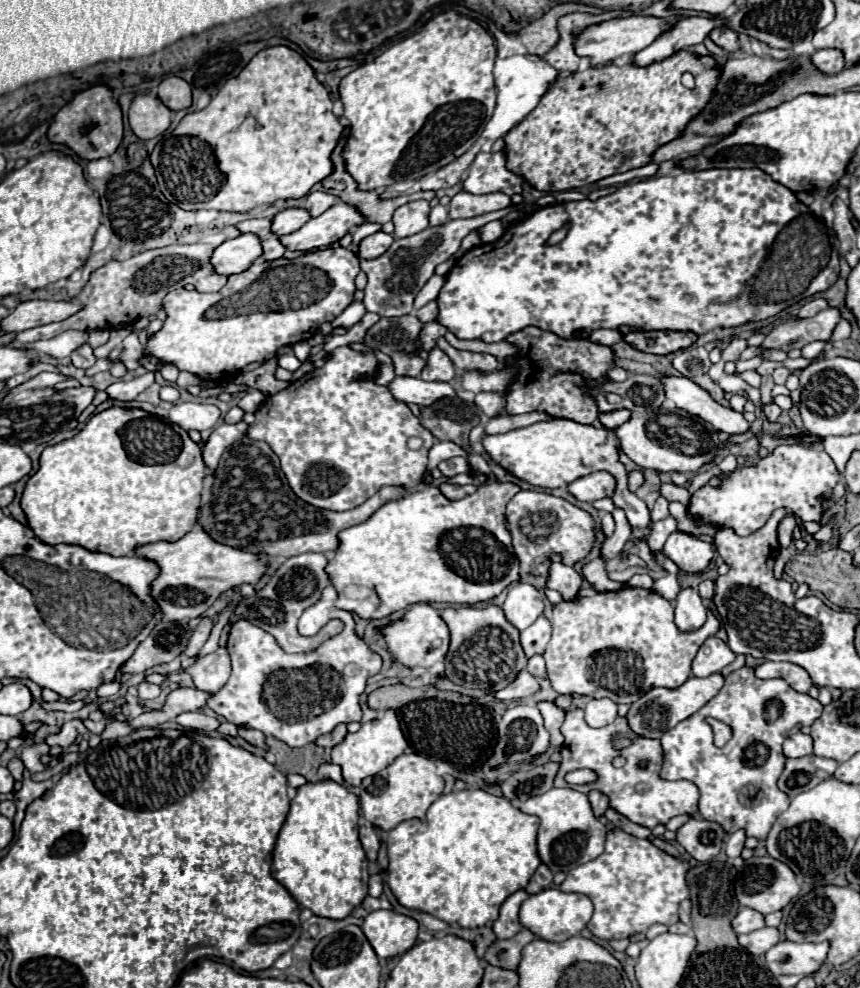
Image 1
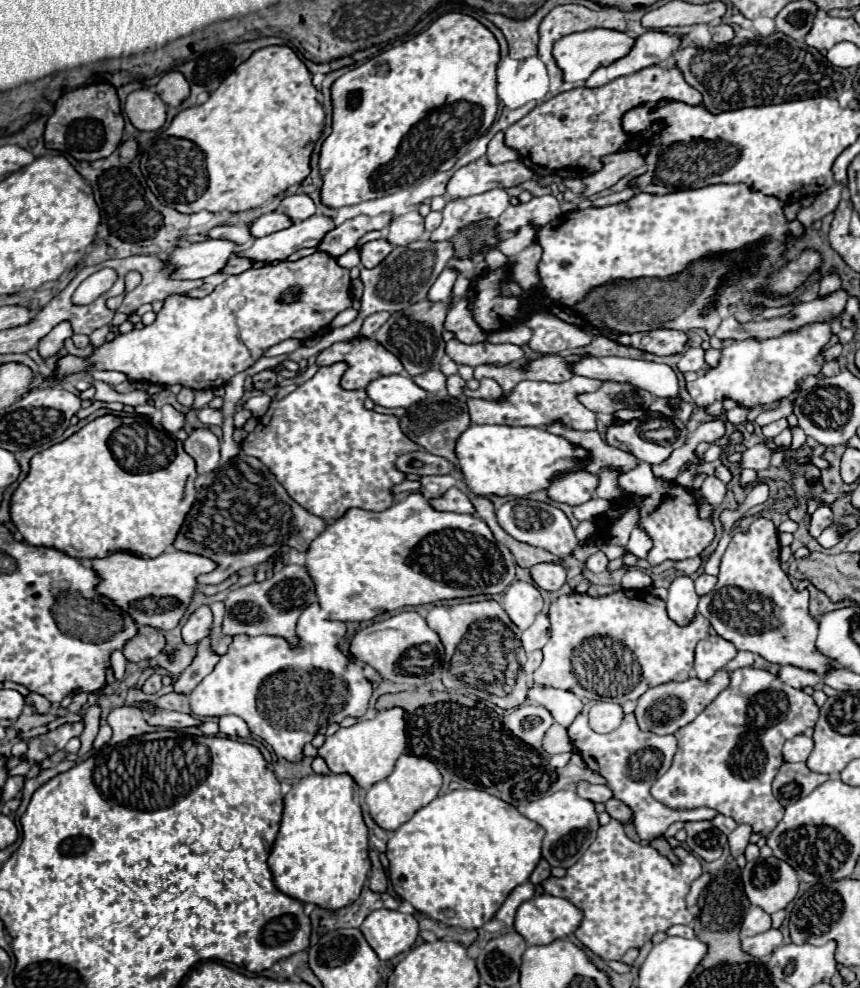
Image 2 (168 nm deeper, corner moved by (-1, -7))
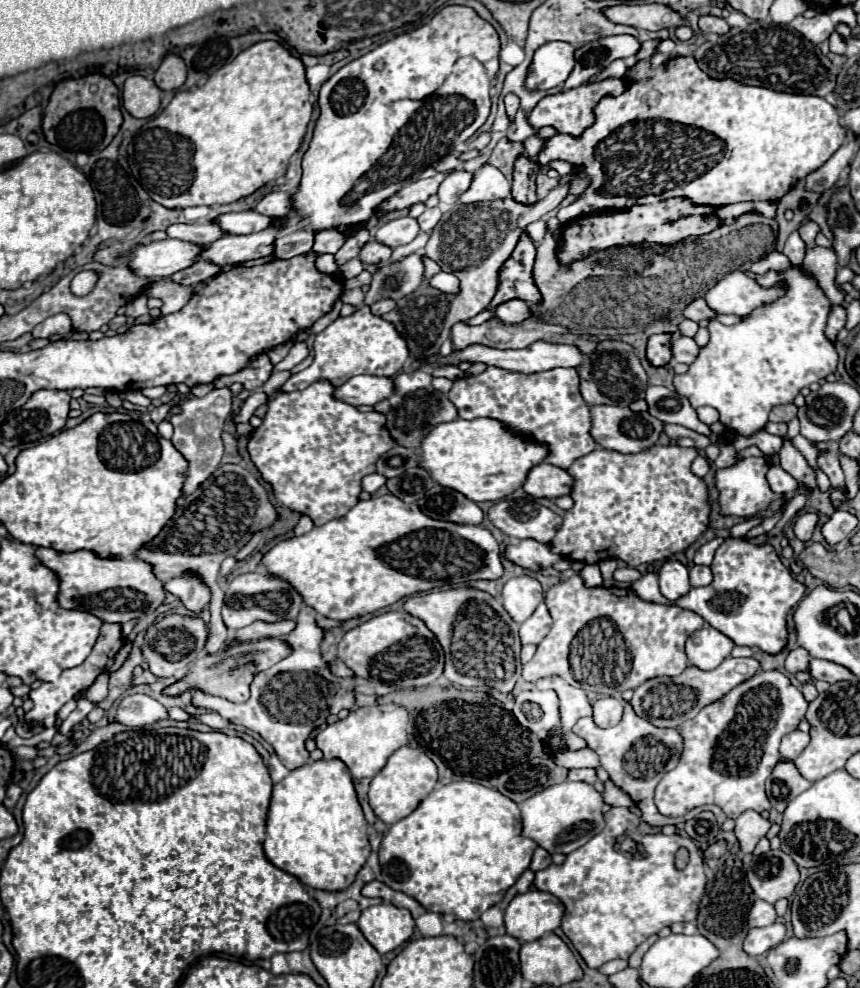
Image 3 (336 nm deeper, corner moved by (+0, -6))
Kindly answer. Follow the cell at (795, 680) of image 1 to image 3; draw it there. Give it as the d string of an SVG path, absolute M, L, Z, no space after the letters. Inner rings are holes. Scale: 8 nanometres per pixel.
M794 648L786 656L786 670L790 674L796 674L798 670L808 670L808 662L810 662L810 654L806 654L806 650L802 648Z

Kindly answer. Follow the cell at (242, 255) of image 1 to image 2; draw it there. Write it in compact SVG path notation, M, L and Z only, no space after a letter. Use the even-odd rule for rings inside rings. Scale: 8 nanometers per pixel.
M203 241L181 245L169 259L175 267L175 279L205 279L221 273L227 261L239 251L237 243L231 241Z

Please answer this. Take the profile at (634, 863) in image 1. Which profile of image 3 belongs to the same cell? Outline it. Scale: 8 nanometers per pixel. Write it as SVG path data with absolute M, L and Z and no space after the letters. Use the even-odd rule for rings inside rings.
M614 806L606 814L606 828L596 834L590 842L586 842L582 848L570 852L564 860L564 864L550 864L548 868L536 872L534 886L538 890L554 894L562 904L564 904L564 916L560 928L564 934L570 938L578 954L584 958L584 962L590 968L600 968L602 964L614 960L614 958L624 958L628 960L630 954L652 934L658 934L664 926L672 926L674 922L696 922L698 916L698 906L706 888L706 864L704 858L700 856L698 846L694 844L692 838L672 834L664 836L660 834L644 834L636 838L636 848L634 852L622 850L620 842L624 836L634 834L632 828L632 818L634 814L628 808ZM684 846L690 852L690 862L686 868L678 870L674 866L674 854L676 850Z

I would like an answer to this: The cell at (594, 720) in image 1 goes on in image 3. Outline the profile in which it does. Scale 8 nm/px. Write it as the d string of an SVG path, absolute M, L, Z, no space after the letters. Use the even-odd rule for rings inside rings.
M604 696L594 702L594 722L602 728L616 726L622 718L622 710L624 710L624 706L618 698Z

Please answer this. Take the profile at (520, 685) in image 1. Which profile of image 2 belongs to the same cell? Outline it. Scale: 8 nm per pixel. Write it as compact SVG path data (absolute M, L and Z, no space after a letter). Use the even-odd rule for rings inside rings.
M533 685L527 693L527 699L543 705L553 715L553 719L563 727L569 727L571 721L583 709L581 699L577 695L573 695L571 691L561 691L561 689L543 687L543 685Z

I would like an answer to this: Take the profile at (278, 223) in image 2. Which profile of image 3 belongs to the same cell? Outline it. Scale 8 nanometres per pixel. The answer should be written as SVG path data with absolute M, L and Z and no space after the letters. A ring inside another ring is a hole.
M256 210L246 212L232 212L232 214L220 214L214 220L226 234L252 234L258 230L264 230L272 224L270 218L264 214L258 214Z

